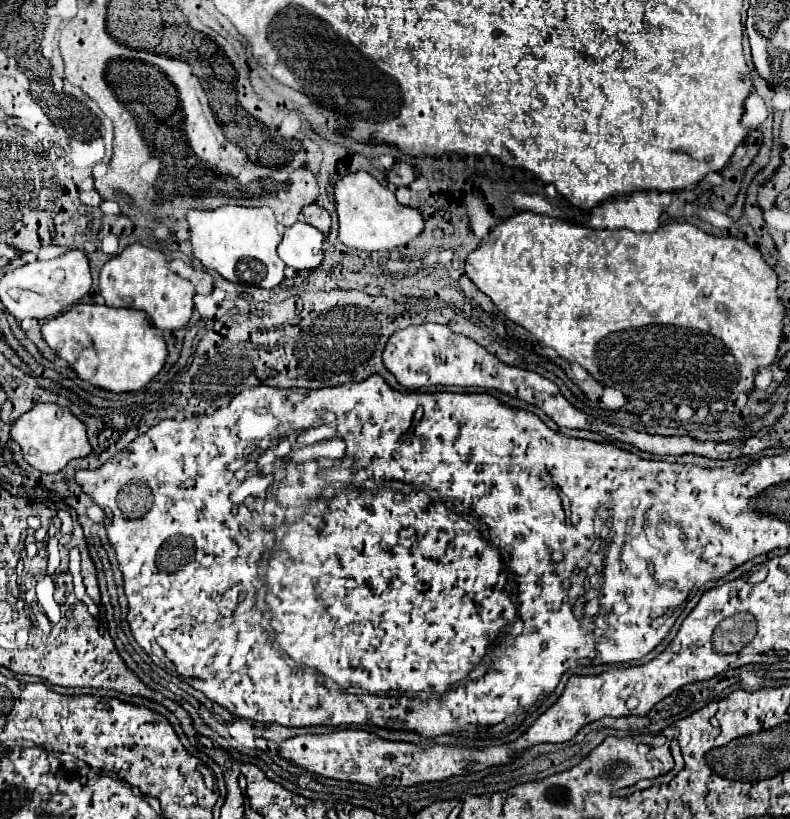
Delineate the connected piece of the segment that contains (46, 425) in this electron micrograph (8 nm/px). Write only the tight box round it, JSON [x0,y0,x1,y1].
[10,404,90,474]

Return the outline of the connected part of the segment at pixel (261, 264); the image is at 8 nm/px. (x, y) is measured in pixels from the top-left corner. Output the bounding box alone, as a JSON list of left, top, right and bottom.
[188,206,286,290]

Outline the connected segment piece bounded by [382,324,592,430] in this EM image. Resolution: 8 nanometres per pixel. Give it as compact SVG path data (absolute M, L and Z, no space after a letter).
M422 324L408 326L390 336L384 354L384 366L396 376L400 386L404 388L424 388L424 386L480 386L488 390L498 390L506 396L518 398L526 404L540 408L546 416L550 416L558 426L576 428L576 430L592 430L592 418L584 412L576 410L558 390L558 386L536 372L522 370L500 362L486 348L478 346L474 340L452 332L442 324Z

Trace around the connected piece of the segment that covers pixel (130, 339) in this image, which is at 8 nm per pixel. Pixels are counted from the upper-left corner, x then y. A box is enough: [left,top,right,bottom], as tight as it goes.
[42,304,168,392]

